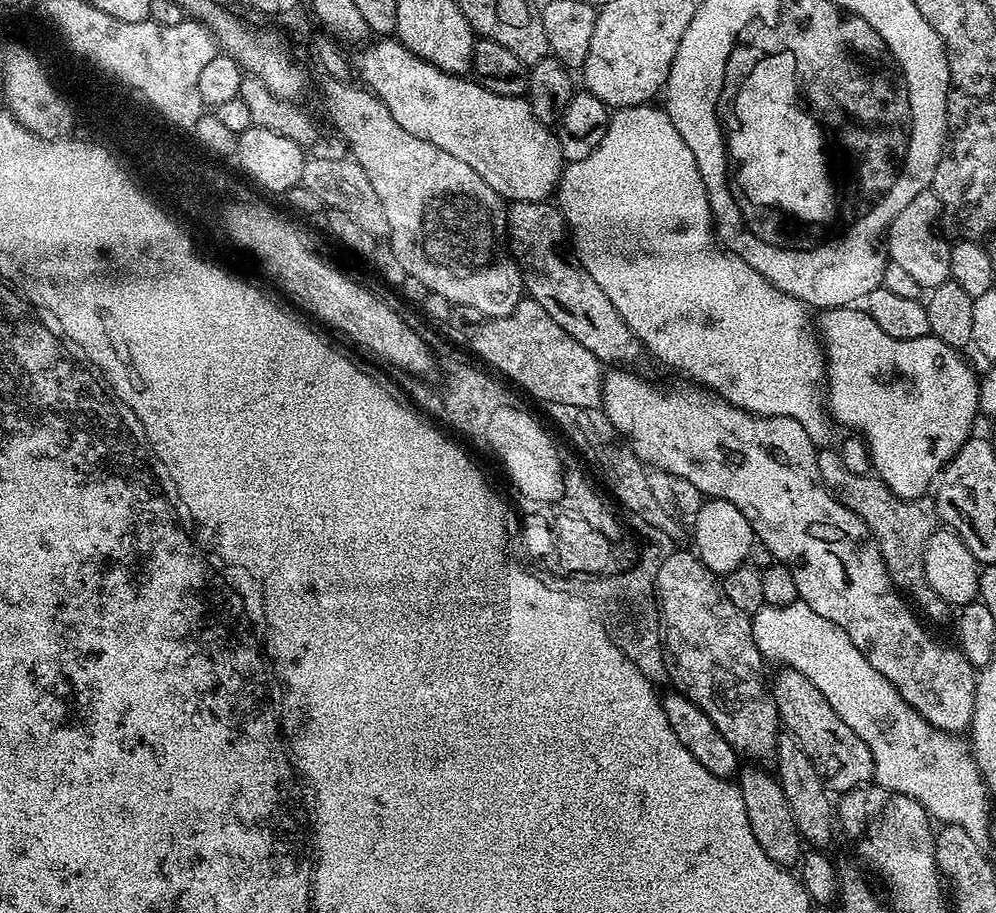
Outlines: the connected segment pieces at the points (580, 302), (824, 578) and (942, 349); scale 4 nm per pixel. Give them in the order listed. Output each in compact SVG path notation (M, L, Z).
M513 200L506 209L506 243L516 261L520 263L527 295L536 300L538 306L542 306L542 310L546 310L546 314L550 314L550 318L554 318L554 322L558 322L558 326L562 326L562 330L566 330L566 334L574 338L574 342L582 342L582 346L586 346L586 350L590 350L590 354L594 354L594 358L598 358L601 365L632 366L639 358L640 352L642 353L640 339L636 337L635 332L628 329L628 323L620 317L610 298L602 294L602 286L598 286L598 282L590 278L590 274L570 251L570 244L566 239L564 213L555 203L548 200Z
M612 370L604 377L602 410L608 415L614 427L619 430L621 437L623 437L632 448L632 453L639 457L645 466L651 466L653 469L655 469L654 467L661 468L662 471L669 472L669 477L672 478L678 476L686 478L686 482L698 486L698 490L706 498L725 500L734 506L738 506L738 510L742 510L742 514L746 514L746 522L750 522L753 537L755 537L759 543L767 546L773 561L786 565L794 574L794 582L798 586L798 594L800 595L802 603L806 606L810 606L810 610L814 610L814 614L822 614L822 618L834 622L834 626L846 630L846 634L850 634L850 642L854 642L854 646L858 650L862 650L866 662L870 662L870 666L874 666L874 670L878 670L878 674L882 674L894 685L900 697L903 698L926 723L932 724L935 728L940 729L941 732L960 734L956 732L962 731L963 733L965 729L969 727L972 711L974 710L977 673L974 671L970 661L965 658L964 653L960 651L959 647L952 645L951 648L948 644L940 645L939 642L924 629L925 621L917 615L913 605L901 595L896 587L896 583L890 578L890 574L886 570L886 562L878 550L876 541L868 535L868 528L862 522L860 515L856 512L851 512L846 506L842 506L842 502L838 502L834 499L831 492L828 491L828 487L822 482L822 478L818 474L818 466L816 465L818 448L814 441L808 437L804 427L794 418L786 418L785 416L755 416L753 412L748 412L744 408L735 408L733 404L729 404L727 400L717 396L711 388L706 388L703 384L695 382L684 383L688 384L676 384L673 388L668 388L663 392L662 389L655 388L652 384L647 384L642 377L635 376L632 370Z
M832 306L825 311L828 313L821 318L820 324L818 320L818 336L822 341L822 351L826 357L826 408L835 423L837 420L838 423L852 428L848 430L855 430L862 434L868 446L868 453L872 456L875 475L883 480L884 485L904 500L917 500L933 487L934 481L943 473L948 461L973 435L972 423L975 422L976 416L978 417L980 407L980 380L972 373L971 366L960 357L963 355L946 342L939 340L937 336L929 334L909 340L890 338L890 334L886 334L886 330L882 330L882 326L878 326L878 322L874 322L874 318L870 318L867 311L860 309L859 312L858 309L859 307L856 306Z

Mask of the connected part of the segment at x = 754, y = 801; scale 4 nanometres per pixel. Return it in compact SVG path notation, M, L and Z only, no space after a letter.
M760 766L744 767L738 772L738 798L744 804L744 818L752 839L766 850L766 858L791 869L801 859L802 841L794 814L790 814L790 802L786 802L786 794L782 794L782 786L771 771L763 772Z

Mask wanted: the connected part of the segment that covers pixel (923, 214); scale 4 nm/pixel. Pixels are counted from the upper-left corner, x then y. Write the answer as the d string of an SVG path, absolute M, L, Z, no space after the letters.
M929 190L920 192L889 224L886 233L886 256L889 261L909 272L918 281L921 290L942 286L950 279L950 250L952 244L944 241L942 231L942 209L936 193Z

